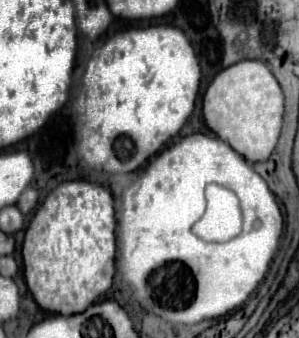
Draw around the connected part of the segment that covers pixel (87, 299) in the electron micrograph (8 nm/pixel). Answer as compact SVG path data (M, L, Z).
M88 181L58 185L36 211L24 235L22 257L28 269L44 269L44 277L26 277L36 303L52 313L82 313L112 285L116 255L114 201L108 189Z

